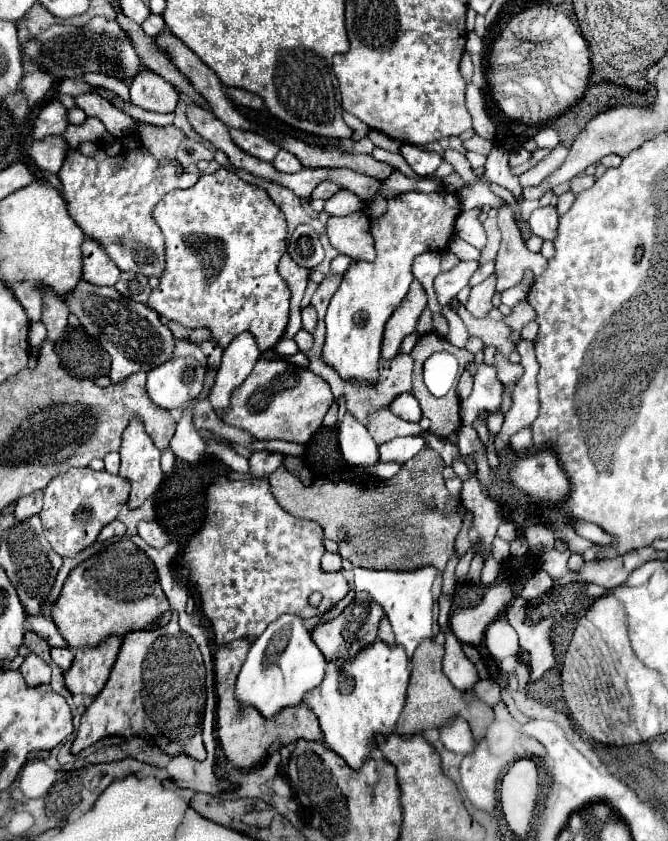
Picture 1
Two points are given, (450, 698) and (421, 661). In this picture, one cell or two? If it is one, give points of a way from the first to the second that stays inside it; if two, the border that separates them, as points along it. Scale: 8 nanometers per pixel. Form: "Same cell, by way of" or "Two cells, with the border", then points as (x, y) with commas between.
Same cell, by way of (424, 666)

